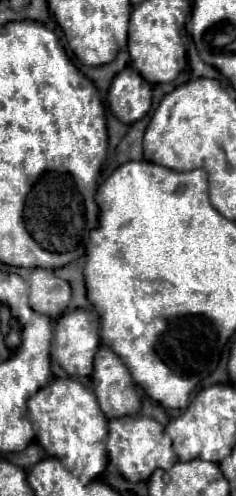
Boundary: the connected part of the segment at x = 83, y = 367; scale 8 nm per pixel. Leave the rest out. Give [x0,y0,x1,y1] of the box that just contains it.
[50,310,100,376]

